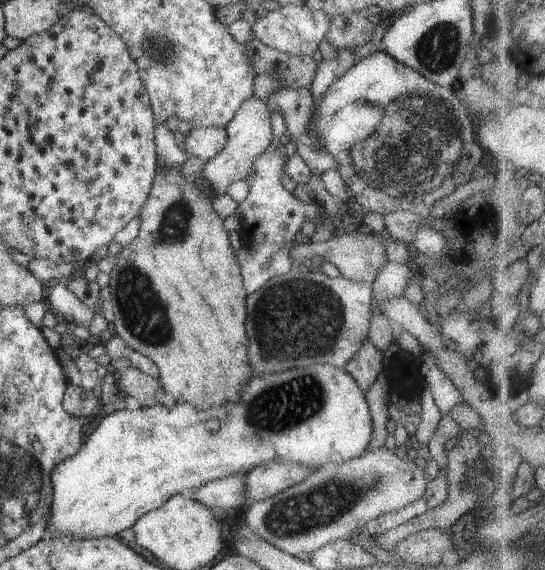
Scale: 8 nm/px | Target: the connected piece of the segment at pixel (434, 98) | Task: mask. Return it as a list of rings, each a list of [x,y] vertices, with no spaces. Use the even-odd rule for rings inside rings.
[[[384,51],[358,59],[338,80],[326,88],[314,108],[308,122],[307,133],[312,132],[322,149],[334,156],[347,192],[361,205],[366,213],[413,211],[422,217],[430,212],[435,200],[454,192],[460,184],[468,182],[476,173],[484,154],[474,142],[472,120],[462,108],[451,87],[439,87],[426,80],[413,68],[400,64]]]

